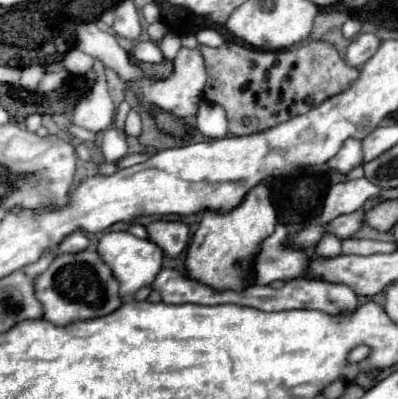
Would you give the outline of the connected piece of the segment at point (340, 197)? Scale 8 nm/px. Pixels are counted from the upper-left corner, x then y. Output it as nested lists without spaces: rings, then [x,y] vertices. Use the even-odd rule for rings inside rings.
[[[356,179],[356,181],[344,181],[336,183],[330,187],[328,197],[324,201],[324,211],[322,211],[322,223],[328,223],[330,219],[342,215],[342,213],[352,213],[364,205],[366,199],[378,197],[380,189],[372,185],[368,179]]]

